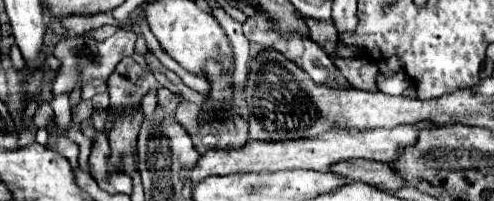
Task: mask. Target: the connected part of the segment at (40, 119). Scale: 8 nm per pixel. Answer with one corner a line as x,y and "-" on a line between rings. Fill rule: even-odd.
42,102
34,115
34,125
36,128
45,128
54,117
54,112
47,102

